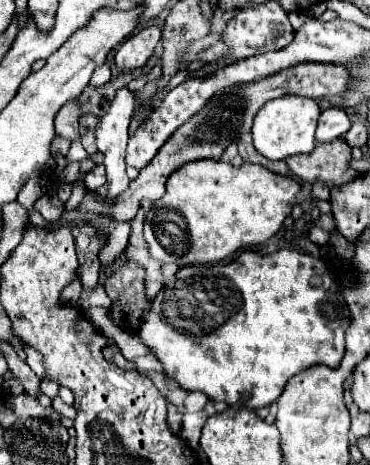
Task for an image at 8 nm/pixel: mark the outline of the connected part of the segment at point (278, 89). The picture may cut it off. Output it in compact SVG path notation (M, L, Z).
M301 63L291 69L277 71L271 77L263 77L263 79L257 79L257 81L251 81L245 85L227 87L223 93L213 95L199 113L195 113L185 125L181 125L181 129L177 129L165 141L165 145L157 151L153 161L145 169L141 169L139 177L135 181L131 181L131 185L125 189L125 193L121 193L117 197L113 207L109 207L107 203L95 201L95 193L87 191L83 201L73 211L67 211L61 217L59 225L73 225L79 221L91 223L95 217L109 217L113 221L131 221L135 217L141 201L157 201L163 197L169 175L173 171L177 171L181 165L185 165L189 161L197 161L197 159L219 159L231 143L237 143L239 137L251 129L257 111L267 101L285 97L285 95L299 95L299 97L309 97L309 99L319 101L327 95L341 95L349 87L351 87L351 73L345 65L337 65L337 63Z

